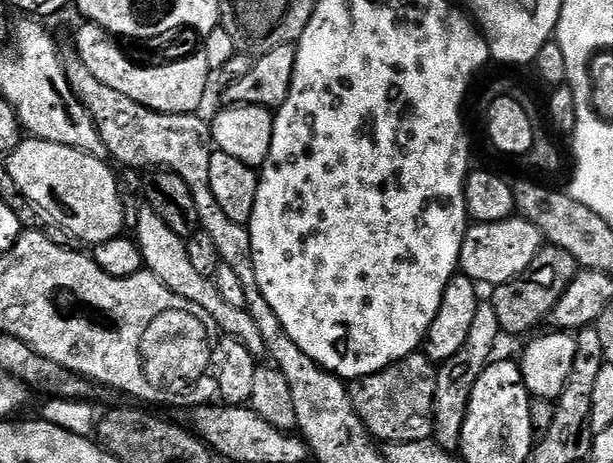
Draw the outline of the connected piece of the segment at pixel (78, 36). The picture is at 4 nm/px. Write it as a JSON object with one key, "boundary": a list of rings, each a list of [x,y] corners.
{"boundary":[[[83,22],[80,25],[80,28],[75,32],[75,48],[79,51],[76,52],[77,58],[83,63],[85,70],[89,70],[89,74],[93,74],[93,78],[97,78],[97,82],[105,82],[105,86],[117,90],[117,94],[125,94],[125,98],[133,98],[133,102],[137,102],[154,112],[164,112],[174,116],[190,116],[200,111],[199,107],[202,106],[203,99],[207,96],[207,83],[213,76],[213,70],[203,51],[196,51],[195,56],[187,56],[184,60],[175,60],[172,64],[159,64],[156,68],[146,68],[143,64],[134,64],[115,45],[118,44],[116,37],[106,32],[101,26],[90,22]]]}

